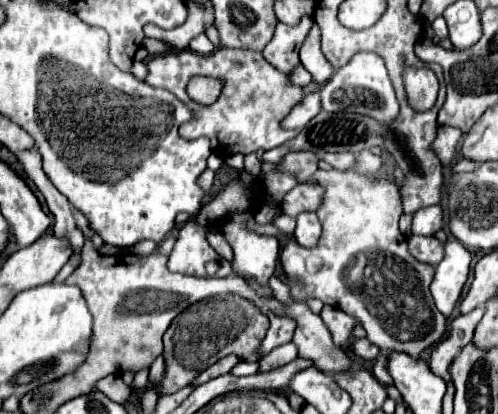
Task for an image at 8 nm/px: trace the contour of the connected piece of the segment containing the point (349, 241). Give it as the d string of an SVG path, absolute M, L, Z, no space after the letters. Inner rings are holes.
M317 170L309 182L319 182L325 188L323 204L316 212L319 222L323 224L323 236L319 246L315 248L303 248L295 242L289 242L281 252L281 264L289 282L299 282L289 284L291 296L297 302L305 302L307 298L319 298L323 304L341 308L343 312L351 314L361 322L367 332L367 338L381 350L405 352L417 358L423 350L441 342L447 332L447 318L439 314L429 292L435 268L413 258L407 248L407 238L399 230L399 218L403 214L403 208L397 184L387 178L371 180L353 172L339 170ZM367 262L369 268L363 270L361 264Z

